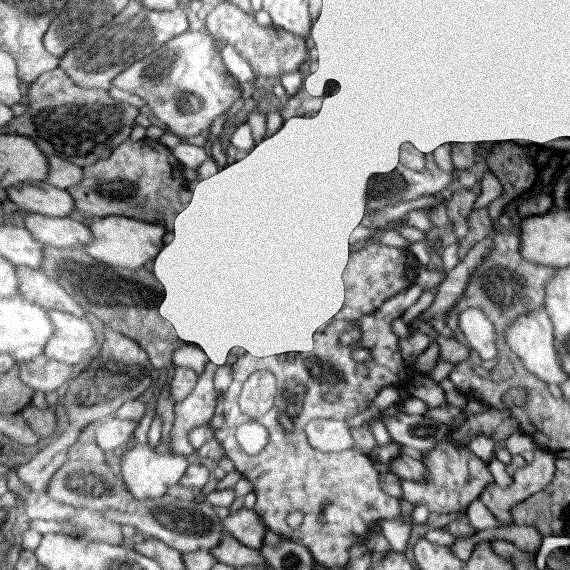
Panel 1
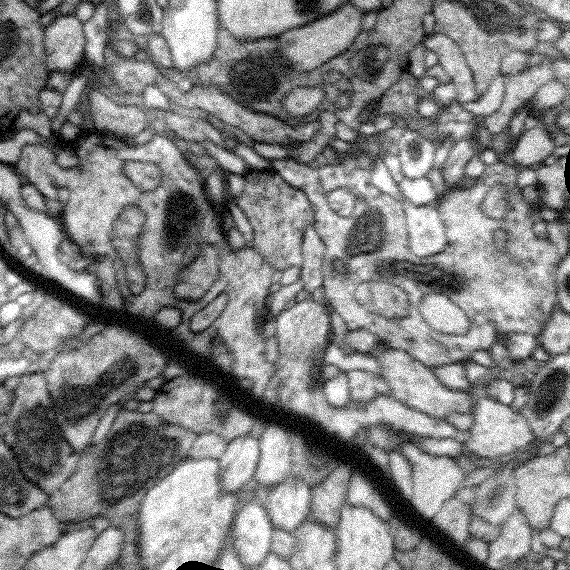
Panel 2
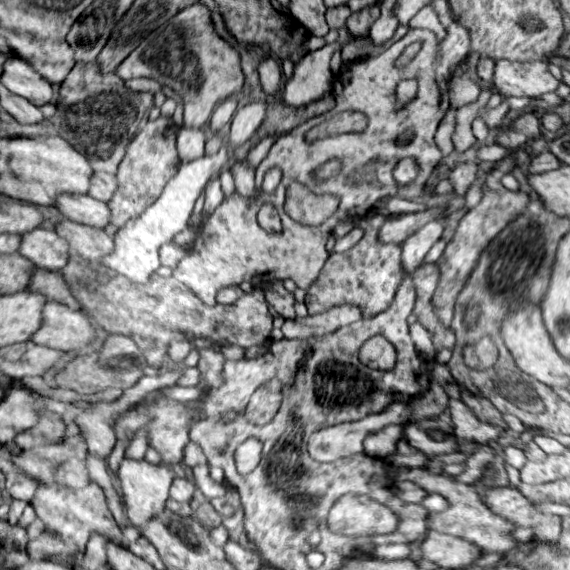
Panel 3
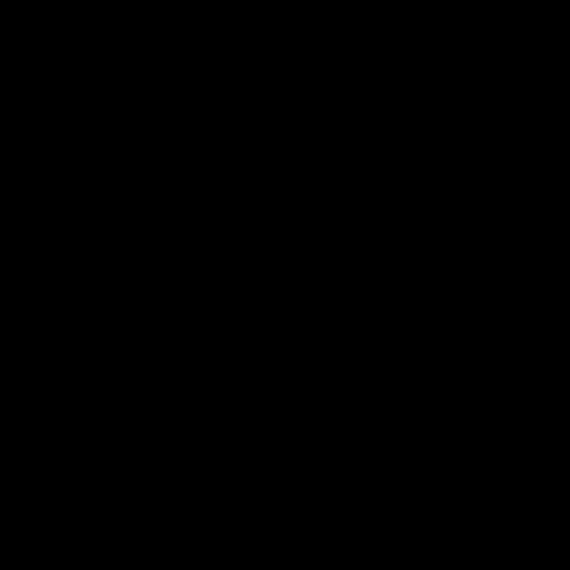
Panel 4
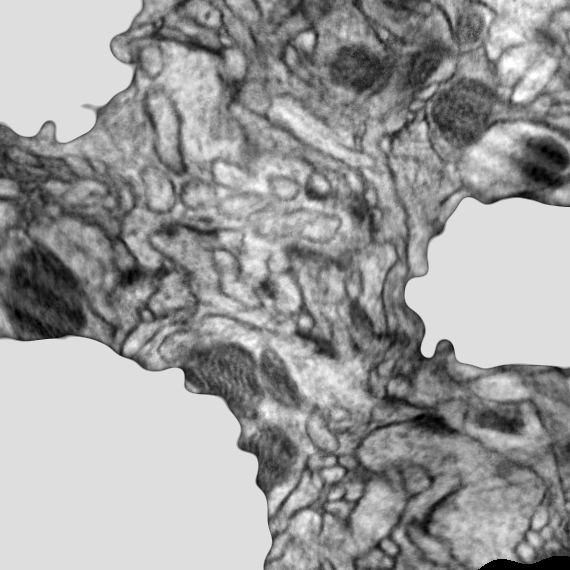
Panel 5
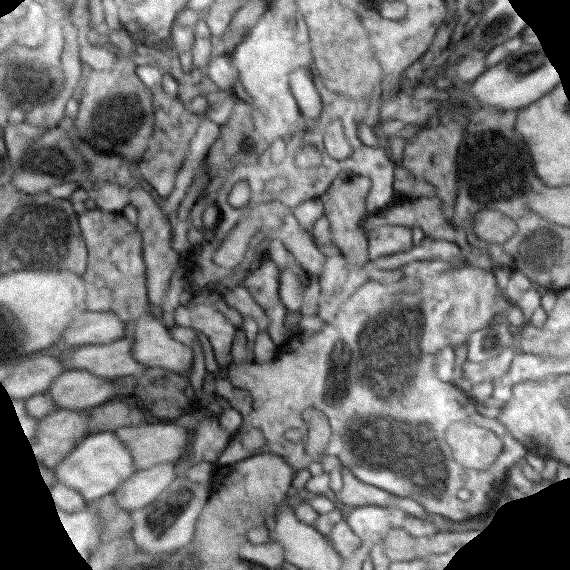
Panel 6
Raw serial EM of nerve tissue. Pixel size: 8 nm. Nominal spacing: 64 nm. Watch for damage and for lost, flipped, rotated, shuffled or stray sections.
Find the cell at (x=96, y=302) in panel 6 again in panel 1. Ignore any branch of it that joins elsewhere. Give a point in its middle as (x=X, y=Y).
(x=65, y=174)

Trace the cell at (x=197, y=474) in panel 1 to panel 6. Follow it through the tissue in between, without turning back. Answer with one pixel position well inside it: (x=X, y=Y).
(x=305, y=513)

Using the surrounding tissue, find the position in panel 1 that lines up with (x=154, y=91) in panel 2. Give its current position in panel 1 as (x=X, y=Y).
(x=501, y=191)

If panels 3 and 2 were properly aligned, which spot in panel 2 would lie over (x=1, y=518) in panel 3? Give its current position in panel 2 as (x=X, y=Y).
(x=550, y=566)

